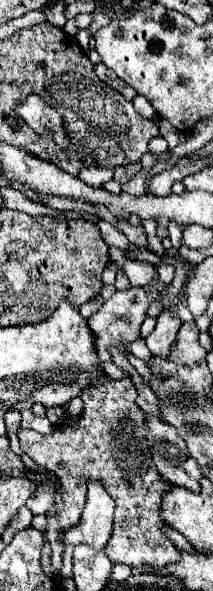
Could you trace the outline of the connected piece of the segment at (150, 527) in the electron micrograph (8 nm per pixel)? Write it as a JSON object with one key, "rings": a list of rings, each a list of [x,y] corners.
{"rings":[[[105,376],[97,384],[85,388],[81,392],[81,398],[85,402],[85,408],[79,418],[63,428],[57,428],[53,434],[43,436],[35,430],[19,430],[17,434],[23,452],[41,468],[55,474],[61,482],[63,508],[57,510],[57,516],[47,518],[45,532],[45,538],[49,540],[53,550],[51,562],[55,574],[59,574],[63,552],[61,530],[79,524],[89,478],[101,482],[117,504],[112,535],[104,547],[104,552],[113,564],[127,564],[131,568],[143,568],[143,564],[151,564],[151,568],[165,568],[165,564],[181,560],[181,550],[161,530],[163,526],[167,526],[161,520],[161,500],[171,484],[161,478],[153,464],[147,442],[149,428],[145,424],[145,414],[135,402],[137,388],[129,378],[113,380]]]}

